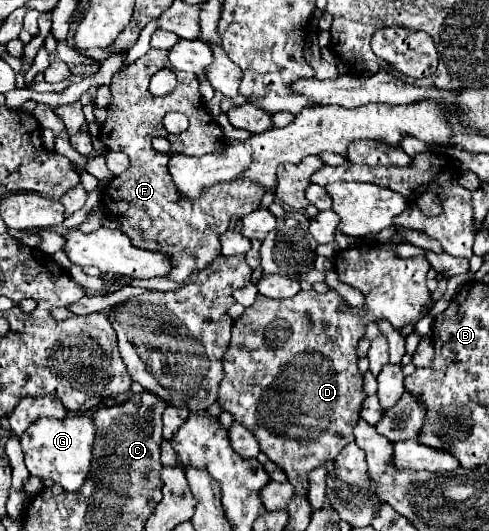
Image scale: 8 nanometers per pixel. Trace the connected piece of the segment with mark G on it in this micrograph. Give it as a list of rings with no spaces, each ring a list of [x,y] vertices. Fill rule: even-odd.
[[[69,414],[63,420],[59,420],[59,418],[39,418],[21,436],[21,448],[23,448],[23,454],[25,454],[25,466],[27,466],[29,474],[45,478],[45,480],[49,478],[49,480],[57,482],[59,486],[63,486],[67,492],[75,492],[75,490],[79,490],[83,486],[83,482],[87,478],[87,470],[89,470],[89,462],[91,462],[93,438],[95,438],[95,426],[93,426],[93,420],[89,416],[83,416],[83,414],[71,416]]]

